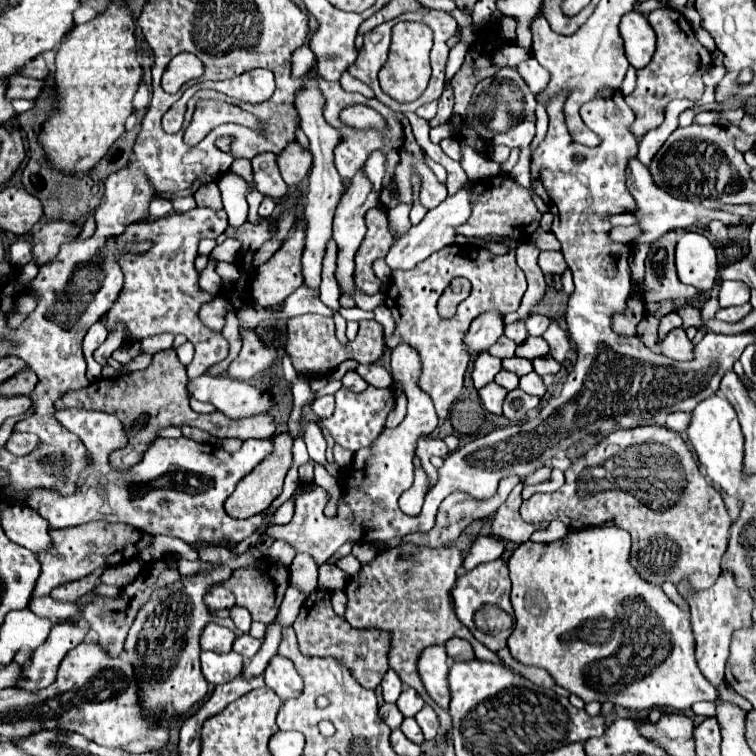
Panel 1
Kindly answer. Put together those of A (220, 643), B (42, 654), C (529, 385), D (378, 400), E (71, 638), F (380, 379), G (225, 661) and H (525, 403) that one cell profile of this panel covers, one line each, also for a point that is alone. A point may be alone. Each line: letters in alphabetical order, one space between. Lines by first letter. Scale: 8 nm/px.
A
B E
C
D
F
G
H

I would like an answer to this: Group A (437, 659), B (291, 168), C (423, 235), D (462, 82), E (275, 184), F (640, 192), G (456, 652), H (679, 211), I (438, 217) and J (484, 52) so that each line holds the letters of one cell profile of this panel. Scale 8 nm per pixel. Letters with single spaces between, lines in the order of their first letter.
A
B
C I
D J
E
F H
G

